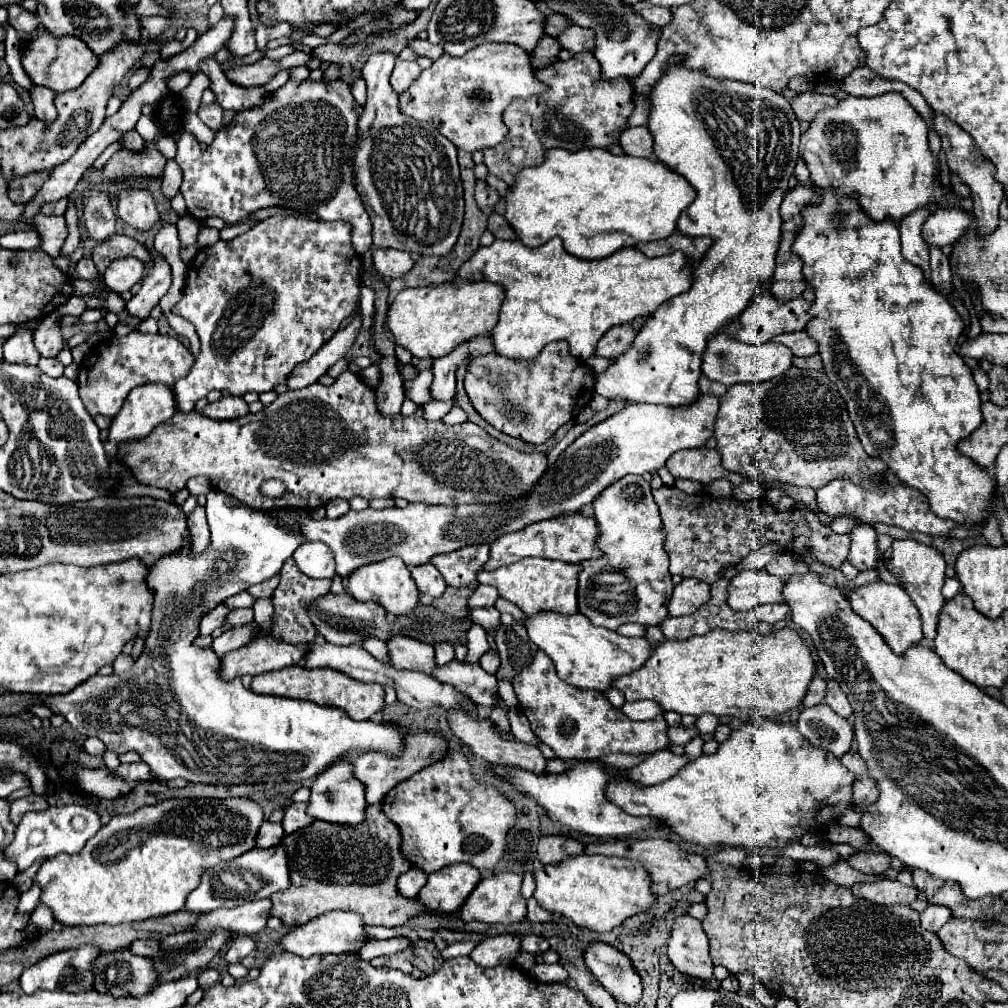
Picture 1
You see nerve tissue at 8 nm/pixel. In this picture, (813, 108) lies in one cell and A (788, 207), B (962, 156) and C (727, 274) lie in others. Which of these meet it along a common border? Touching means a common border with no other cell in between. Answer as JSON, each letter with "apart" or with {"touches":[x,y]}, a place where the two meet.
{"A":"apart","B":"apart","C":{"touches":[795,114]}}

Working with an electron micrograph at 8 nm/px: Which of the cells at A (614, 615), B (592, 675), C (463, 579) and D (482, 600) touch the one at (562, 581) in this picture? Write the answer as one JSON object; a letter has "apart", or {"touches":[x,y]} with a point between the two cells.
{"A":{"touches":[577,587]},"B":{"touches":[552,610]},"C":{"touches":[477,573]},"D":{"touches":[491,586]}}

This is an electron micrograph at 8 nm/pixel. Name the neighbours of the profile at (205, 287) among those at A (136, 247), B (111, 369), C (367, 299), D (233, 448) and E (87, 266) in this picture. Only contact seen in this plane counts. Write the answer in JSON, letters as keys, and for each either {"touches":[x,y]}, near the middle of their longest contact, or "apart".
{"A":"apart","B":{"touches":[187,373]},"C":{"touches":[359,298]},"D":{"touches":[185,412]},"E":"apart"}

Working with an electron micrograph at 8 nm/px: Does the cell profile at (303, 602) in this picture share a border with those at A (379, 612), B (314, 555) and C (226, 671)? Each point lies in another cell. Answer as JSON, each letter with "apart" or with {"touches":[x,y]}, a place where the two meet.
{"A":{"touches":[310,614]},"B":{"touches":[306,574]},"C":{"touches":[286,642]}}

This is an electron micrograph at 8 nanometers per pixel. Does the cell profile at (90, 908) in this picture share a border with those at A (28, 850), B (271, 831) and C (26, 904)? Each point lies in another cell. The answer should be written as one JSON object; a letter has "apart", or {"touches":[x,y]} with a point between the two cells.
{"A":{"touches":[76,852]},"B":{"touches":[256,834]},"C":{"touches":[40,892]}}

